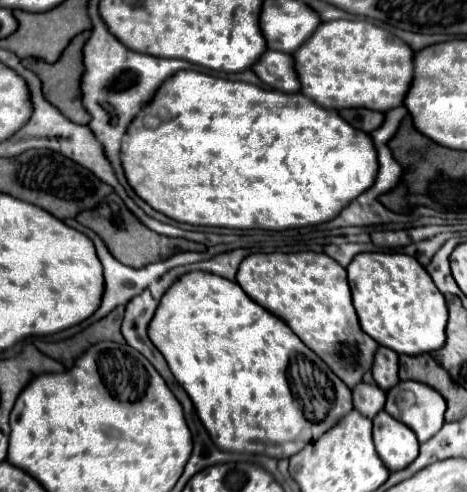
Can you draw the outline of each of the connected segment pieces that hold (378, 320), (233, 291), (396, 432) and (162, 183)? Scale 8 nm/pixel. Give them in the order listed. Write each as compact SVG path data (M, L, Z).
M385 252L357 254L347 266L347 276L359 324L377 344L409 356L433 352L445 344L445 298L415 258Z
M189 272L177 280L165 292L149 324L149 338L191 396L211 440L225 452L263 454L275 460L291 458L309 444L309 438L313 440L313 432L315 440L321 438L353 410L351 390L327 368L323 374L333 394L319 394L319 406L313 406L311 400L311 408L317 412L311 414L313 422L307 420L303 406L291 394L287 368L293 354L317 362L311 358L315 354L283 320L255 304L239 284L221 276Z
M385 410L373 418L375 450L389 472L407 468L419 454L419 442L411 428L393 420Z
M183 70L169 78L129 126L123 168L133 190L157 212L195 226L235 230L289 230L333 220L345 206L373 186L377 178L377 150L373 138L353 128L337 110L315 104L305 94L265 90L247 82L233 82L209 74Z

